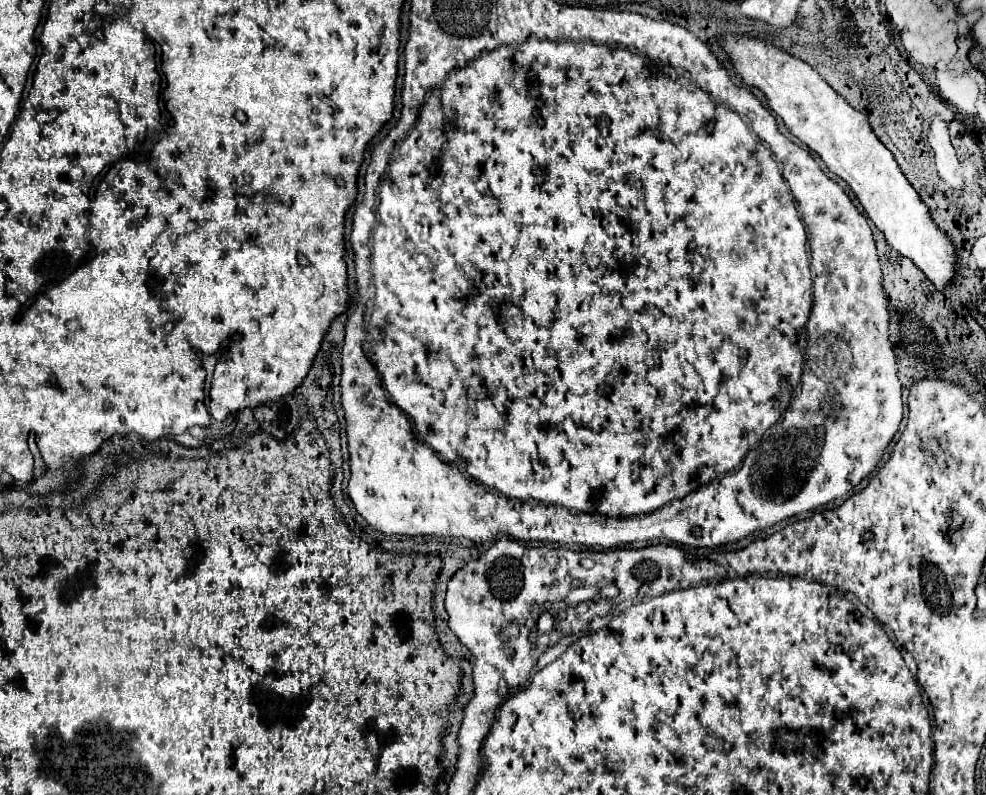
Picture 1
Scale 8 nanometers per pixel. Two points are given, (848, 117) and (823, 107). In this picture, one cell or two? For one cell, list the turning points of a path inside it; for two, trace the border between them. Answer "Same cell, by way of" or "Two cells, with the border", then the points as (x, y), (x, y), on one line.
Same cell, by way of (836, 116)

